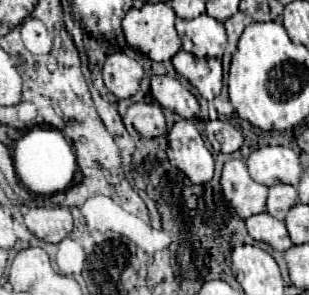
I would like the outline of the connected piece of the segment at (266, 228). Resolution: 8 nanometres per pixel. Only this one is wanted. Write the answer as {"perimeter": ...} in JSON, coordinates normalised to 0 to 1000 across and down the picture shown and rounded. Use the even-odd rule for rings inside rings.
{"perimeter":[[[864,715],[806,736],[793,756],[799,756],[799,783],[819,810],[864,824],[909,858],[929,851],[948,831],[942,810],[935,810],[935,783],[929,783],[922,756],[877,736]]]}

